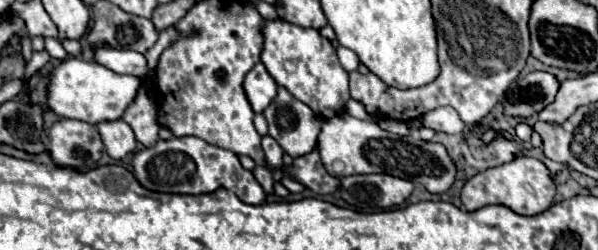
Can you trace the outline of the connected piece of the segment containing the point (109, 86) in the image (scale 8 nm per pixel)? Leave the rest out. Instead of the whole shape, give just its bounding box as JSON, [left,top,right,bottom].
[47,58,141,124]

